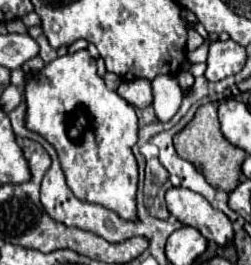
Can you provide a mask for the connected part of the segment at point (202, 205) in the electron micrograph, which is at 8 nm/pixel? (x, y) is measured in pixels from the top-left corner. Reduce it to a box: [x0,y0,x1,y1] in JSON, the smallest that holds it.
[166,188,232,246]

